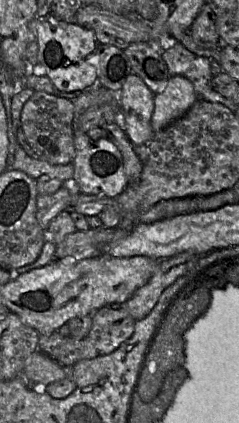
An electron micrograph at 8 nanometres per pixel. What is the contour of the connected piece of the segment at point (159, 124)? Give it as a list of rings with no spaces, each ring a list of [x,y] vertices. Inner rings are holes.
[[[170,76],[165,87],[154,94],[151,127],[158,132],[182,117],[197,101],[192,83],[185,77]]]

